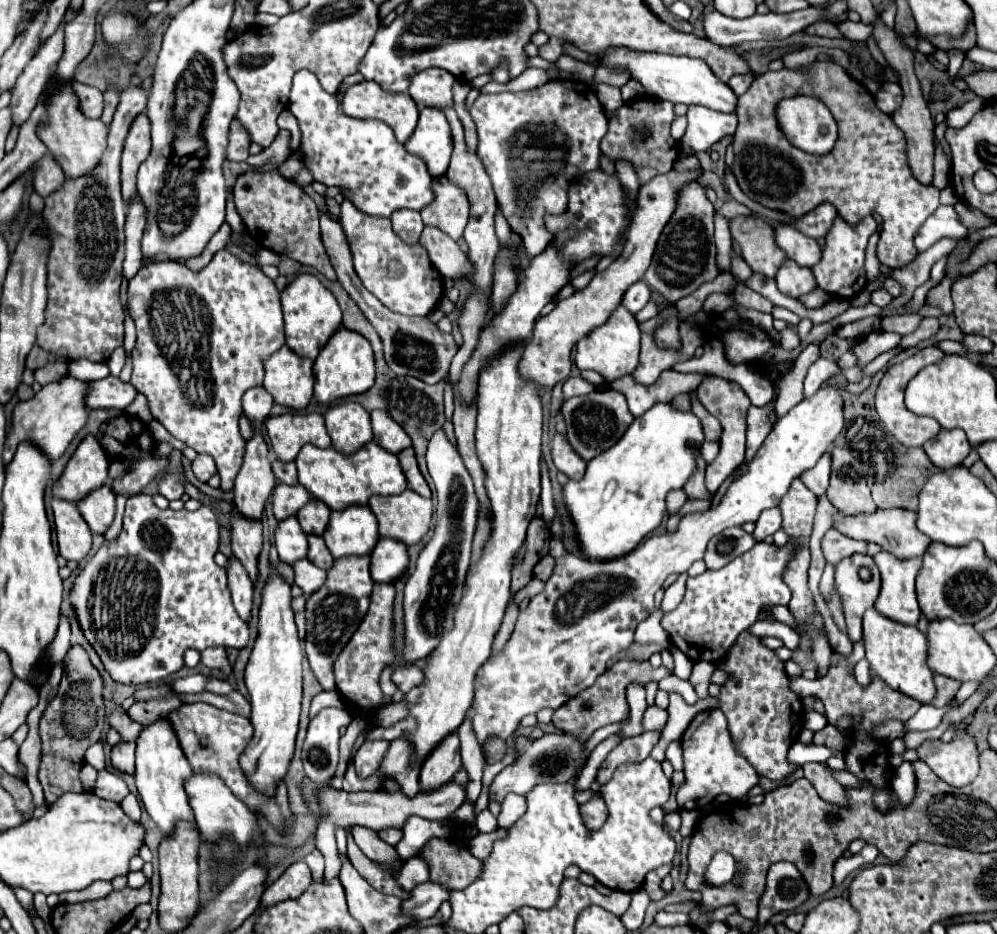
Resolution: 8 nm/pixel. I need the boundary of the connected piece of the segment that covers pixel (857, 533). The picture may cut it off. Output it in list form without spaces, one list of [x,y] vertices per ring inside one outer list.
[[[890,508],[890,510],[876,510],[870,514],[856,514],[848,516],[842,512],[834,514],[832,528],[838,530],[840,534],[854,538],[854,540],[864,540],[864,542],[876,542],[880,544],[886,552],[898,556],[898,558],[910,558],[910,556],[922,556],[926,548],[930,546],[932,540],[926,540],[922,532],[918,532],[914,524],[914,512],[902,510],[902,508]]]

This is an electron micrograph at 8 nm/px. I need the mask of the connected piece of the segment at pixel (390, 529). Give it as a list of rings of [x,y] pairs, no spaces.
[[[406,488],[398,496],[380,496],[380,494],[372,496],[368,500],[368,506],[378,518],[380,536],[394,536],[394,538],[402,540],[406,546],[416,544],[428,532],[428,526],[430,526],[430,520],[432,520],[432,500],[422,498],[420,494],[416,494],[410,488]]]

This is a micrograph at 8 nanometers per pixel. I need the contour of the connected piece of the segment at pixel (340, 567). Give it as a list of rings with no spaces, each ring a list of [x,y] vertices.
[[[350,556],[350,558],[334,560],[334,566],[328,570],[328,576],[322,588],[306,598],[306,628],[308,628],[306,630],[306,656],[310,660],[312,672],[316,674],[324,690],[336,688],[332,664],[368,612],[370,594],[374,586],[368,566],[370,566],[368,556]]]

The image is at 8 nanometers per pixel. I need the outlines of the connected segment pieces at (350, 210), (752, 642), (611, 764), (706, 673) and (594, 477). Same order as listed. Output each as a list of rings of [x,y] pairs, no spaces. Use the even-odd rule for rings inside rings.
[[[348,200],[342,202],[340,220],[344,236],[348,240],[354,270],[364,288],[372,292],[386,308],[404,316],[428,316],[444,296],[444,282],[438,268],[428,258],[422,244],[404,242],[394,230],[392,222],[378,216],[366,216],[358,212]]]
[[[744,630],[736,644],[728,650],[726,658],[718,662],[718,668],[728,674],[728,680],[720,688],[718,708],[728,720],[728,728],[736,748],[758,768],[758,772],[770,780],[784,780],[792,776],[800,766],[788,760],[790,746],[798,740],[804,726],[804,702],[790,690],[784,662],[778,654],[762,644],[758,636]]]
[[[644,732],[640,736],[622,740],[602,762],[602,766],[598,770],[598,782],[604,784],[606,780],[610,780],[616,766],[622,764],[622,762],[642,762],[642,760],[646,760],[658,740],[660,740],[660,732]]]
[[[696,662],[696,664],[694,664],[692,676],[690,676],[688,682],[694,686],[698,698],[700,698],[700,688],[708,688],[712,672],[714,672],[714,664],[710,664],[710,662]]]
[[[656,404],[654,408],[650,408],[644,416],[636,418],[630,428],[626,430],[626,434],[612,446],[608,448],[606,452],[602,452],[600,456],[596,456],[594,460],[588,462],[588,468],[586,468],[586,474],[582,478],[582,482],[576,482],[576,480],[568,480],[566,486],[562,486],[562,498],[564,498],[564,506],[572,518],[572,524],[574,524],[574,532],[576,532],[576,540],[578,540],[578,546],[580,546],[580,552],[588,558],[588,560],[618,560],[630,552],[634,552],[638,548],[638,544],[654,530],[658,528],[658,524],[662,522],[662,518],[666,516],[666,494],[670,490],[678,490],[686,484],[686,480],[690,478],[692,470],[696,468],[696,458],[694,458],[694,448],[698,448],[700,444],[704,442],[704,432],[702,432],[702,424],[700,420],[692,414],[692,412],[680,412],[676,408],[672,408],[670,404]]]

